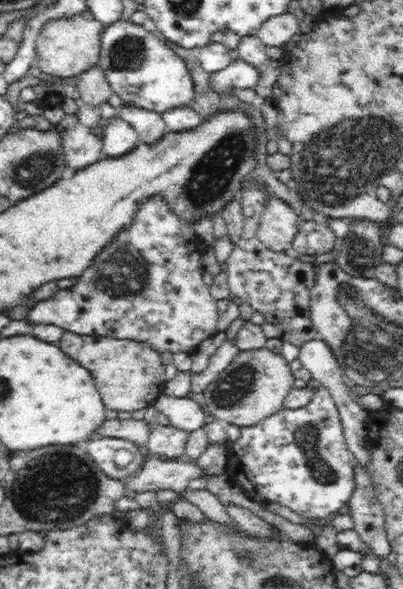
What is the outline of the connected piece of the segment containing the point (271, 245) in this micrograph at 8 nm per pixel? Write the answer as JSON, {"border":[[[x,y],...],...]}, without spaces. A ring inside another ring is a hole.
{"border":[[[271,194],[270,206],[262,214],[257,238],[270,251],[287,255],[295,250],[293,243],[300,224],[301,220],[291,206]]]}

